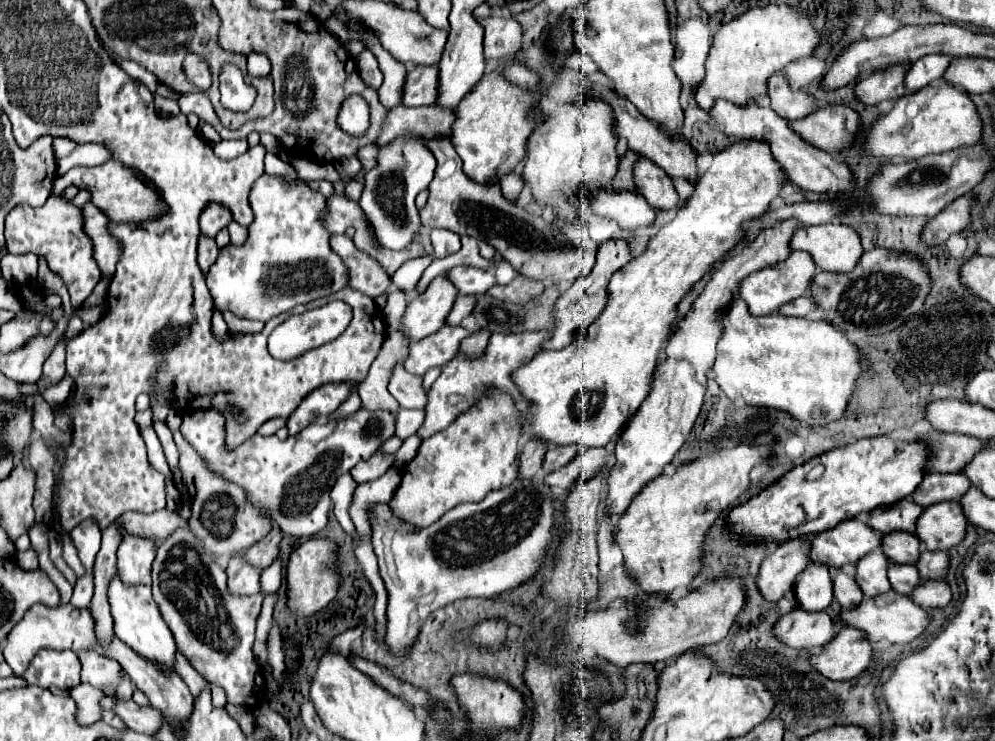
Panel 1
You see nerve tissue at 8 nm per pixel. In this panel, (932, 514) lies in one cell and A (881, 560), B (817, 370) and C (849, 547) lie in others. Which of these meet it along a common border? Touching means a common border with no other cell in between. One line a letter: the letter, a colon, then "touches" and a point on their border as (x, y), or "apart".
A: apart
B: apart
C: apart

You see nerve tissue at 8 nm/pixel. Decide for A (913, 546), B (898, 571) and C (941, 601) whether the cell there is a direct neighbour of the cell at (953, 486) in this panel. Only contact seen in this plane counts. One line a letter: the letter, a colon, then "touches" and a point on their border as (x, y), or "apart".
A: apart
B: apart
C: apart

